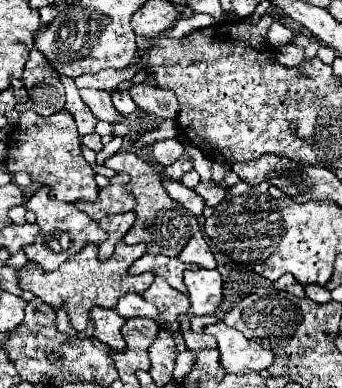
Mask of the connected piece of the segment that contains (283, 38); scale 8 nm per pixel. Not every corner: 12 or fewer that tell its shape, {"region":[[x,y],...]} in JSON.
{"region":[[282,23],[268,29],[268,43],[272,47],[288,45],[294,31]]}

